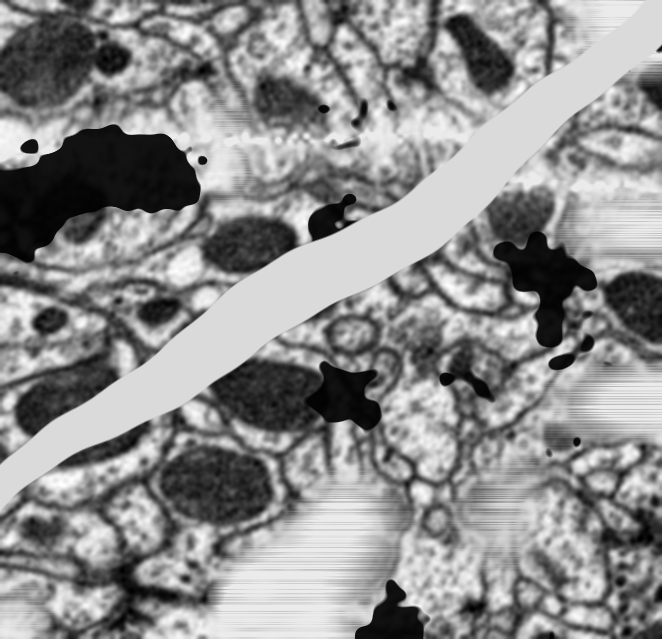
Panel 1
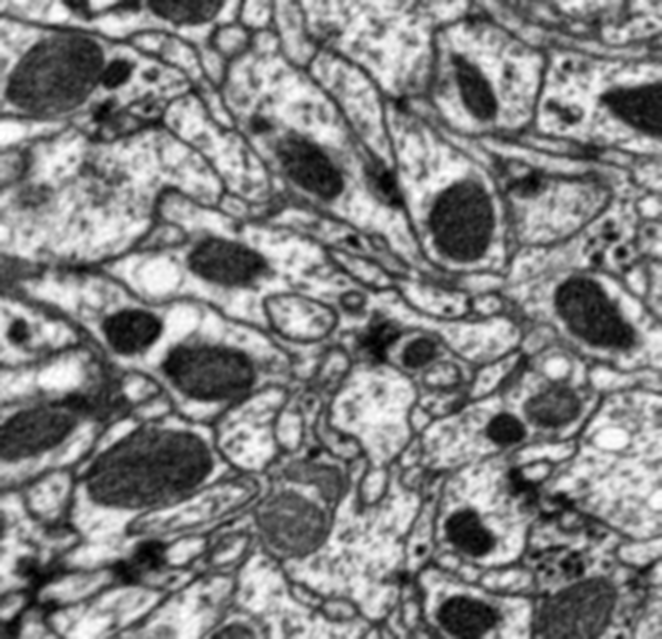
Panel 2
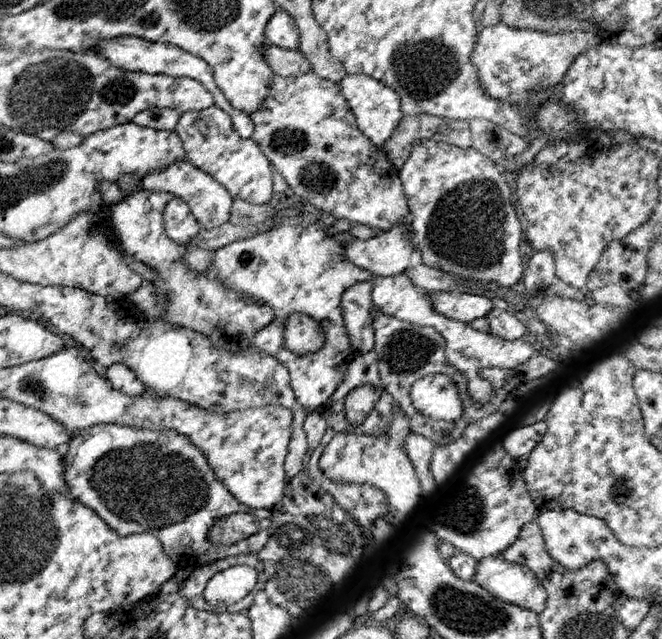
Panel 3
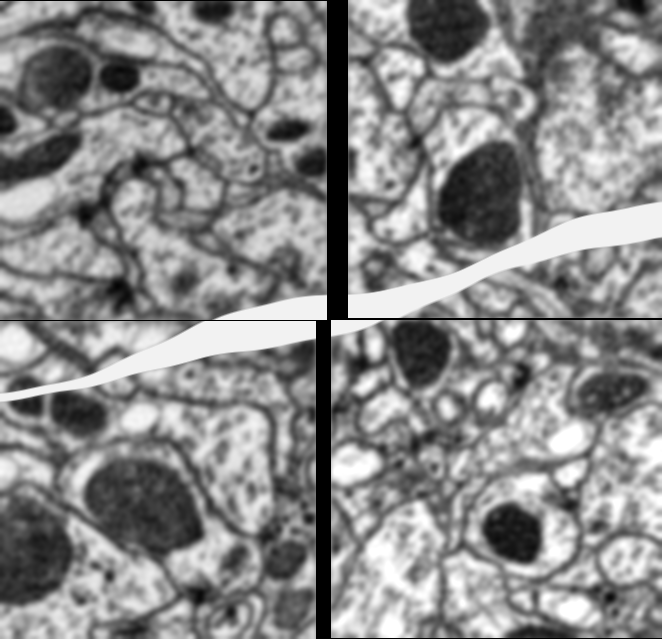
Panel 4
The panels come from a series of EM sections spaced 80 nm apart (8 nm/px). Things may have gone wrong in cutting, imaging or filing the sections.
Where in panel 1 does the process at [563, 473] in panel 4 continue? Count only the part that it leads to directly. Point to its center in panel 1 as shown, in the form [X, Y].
[621, 458]

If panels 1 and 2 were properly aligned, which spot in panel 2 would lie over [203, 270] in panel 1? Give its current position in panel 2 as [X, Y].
[177, 283]

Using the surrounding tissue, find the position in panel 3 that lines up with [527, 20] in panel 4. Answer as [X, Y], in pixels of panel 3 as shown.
[503, 59]

